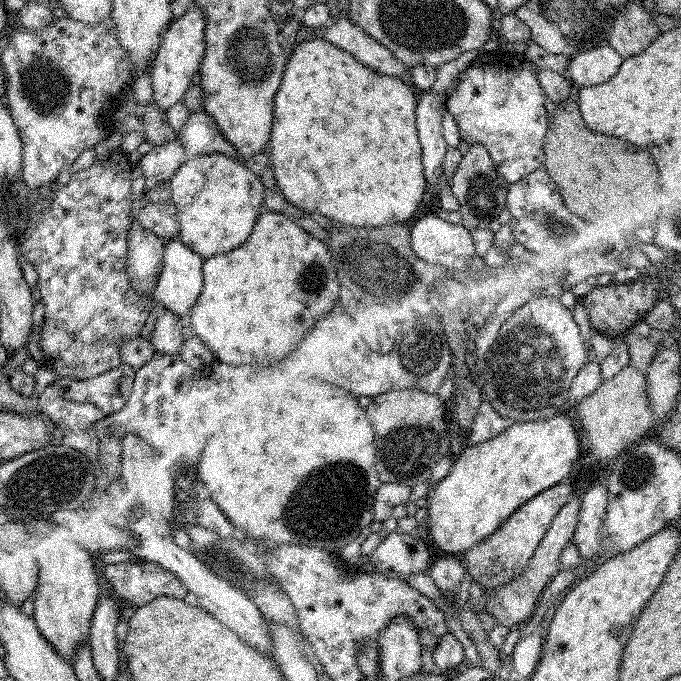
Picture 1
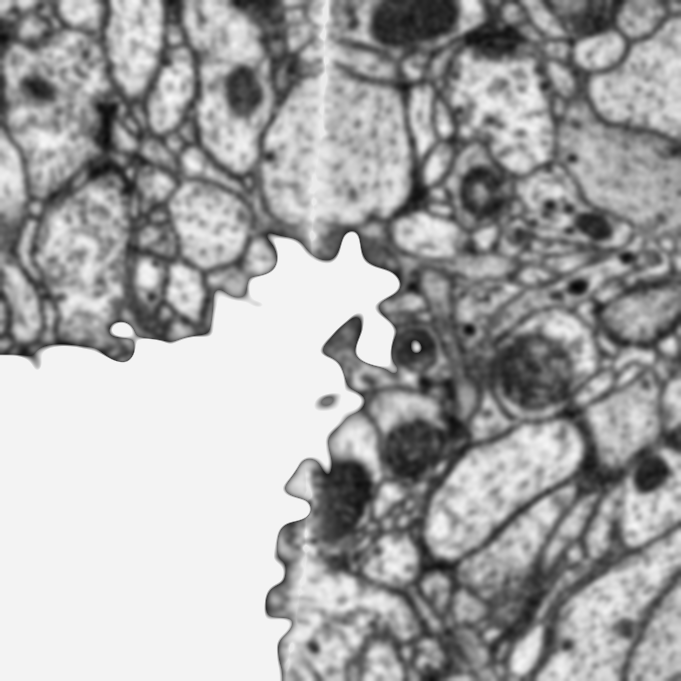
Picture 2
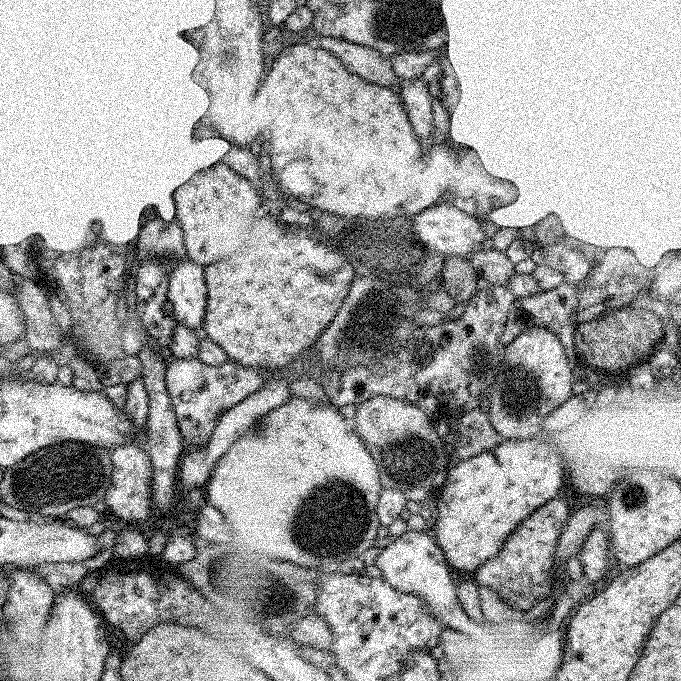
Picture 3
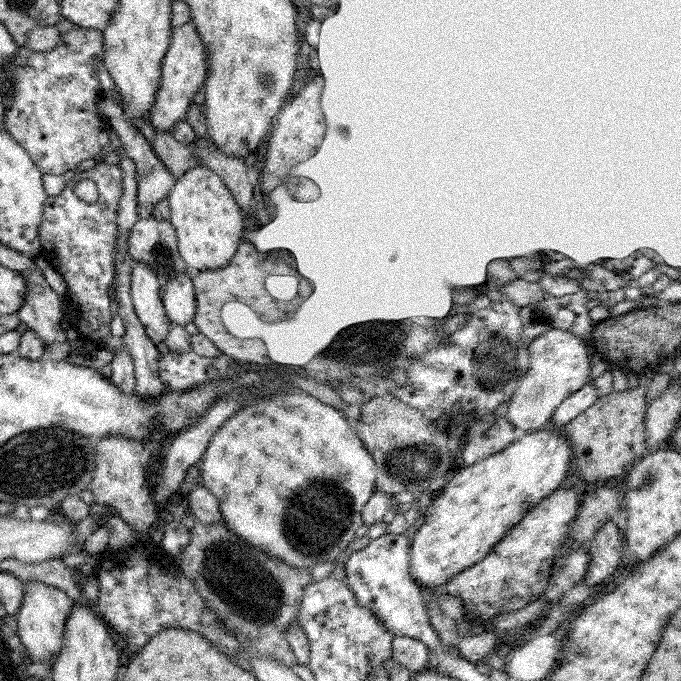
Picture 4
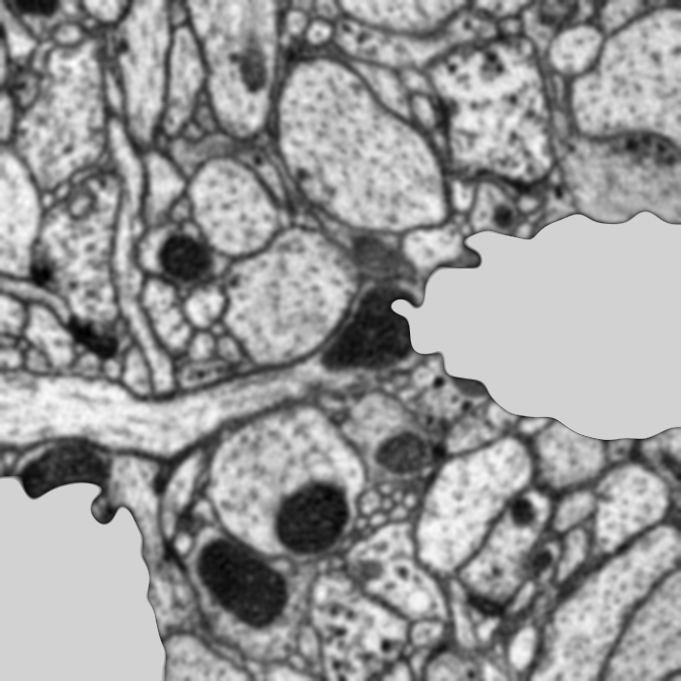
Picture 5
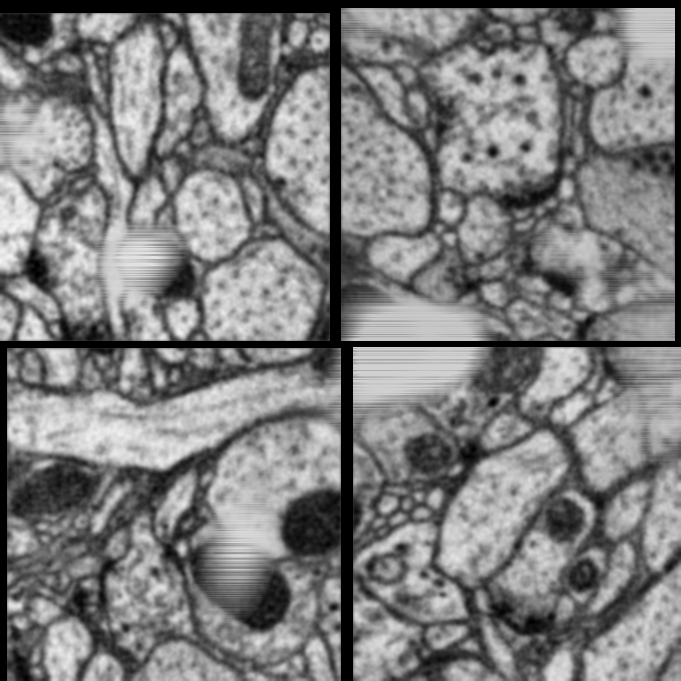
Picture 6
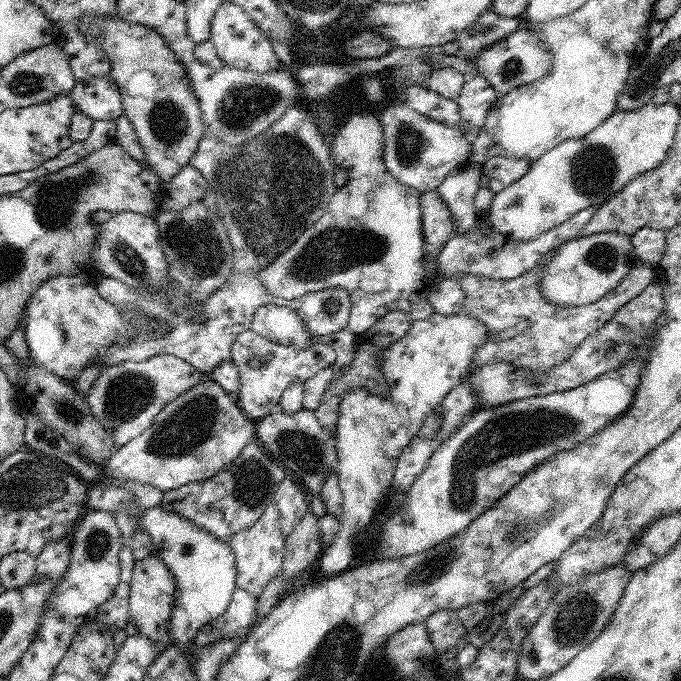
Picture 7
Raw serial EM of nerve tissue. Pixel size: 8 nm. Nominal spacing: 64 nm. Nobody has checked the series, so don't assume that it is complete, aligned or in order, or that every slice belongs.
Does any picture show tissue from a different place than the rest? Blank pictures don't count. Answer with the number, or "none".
7

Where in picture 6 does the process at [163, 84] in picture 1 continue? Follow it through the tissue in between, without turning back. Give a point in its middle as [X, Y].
[184, 91]

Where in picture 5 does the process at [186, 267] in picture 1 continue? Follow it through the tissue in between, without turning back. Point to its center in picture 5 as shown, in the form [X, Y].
[205, 304]

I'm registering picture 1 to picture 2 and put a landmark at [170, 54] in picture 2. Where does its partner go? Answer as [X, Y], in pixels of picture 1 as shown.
[179, 27]

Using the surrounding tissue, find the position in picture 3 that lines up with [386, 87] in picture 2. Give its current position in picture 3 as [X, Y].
[378, 85]

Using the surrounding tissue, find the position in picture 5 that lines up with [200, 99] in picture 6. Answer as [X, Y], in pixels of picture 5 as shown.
[205, 85]

